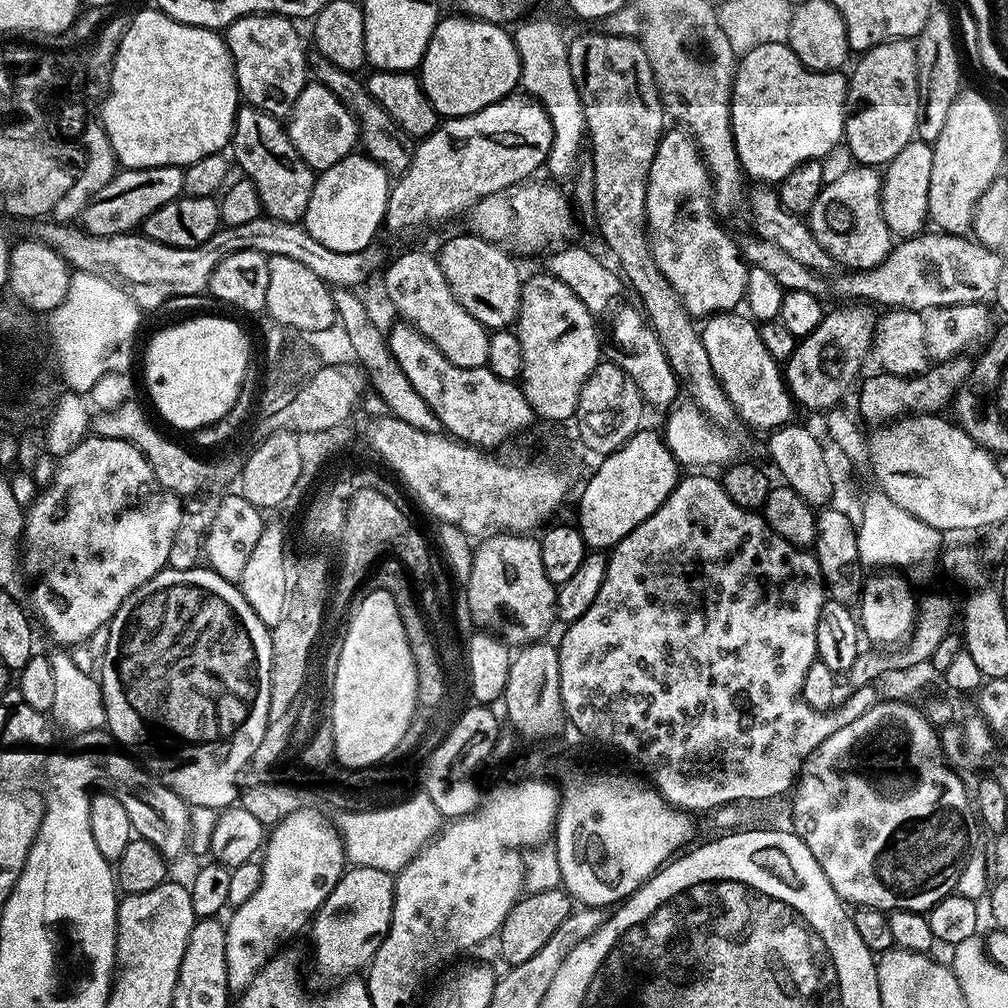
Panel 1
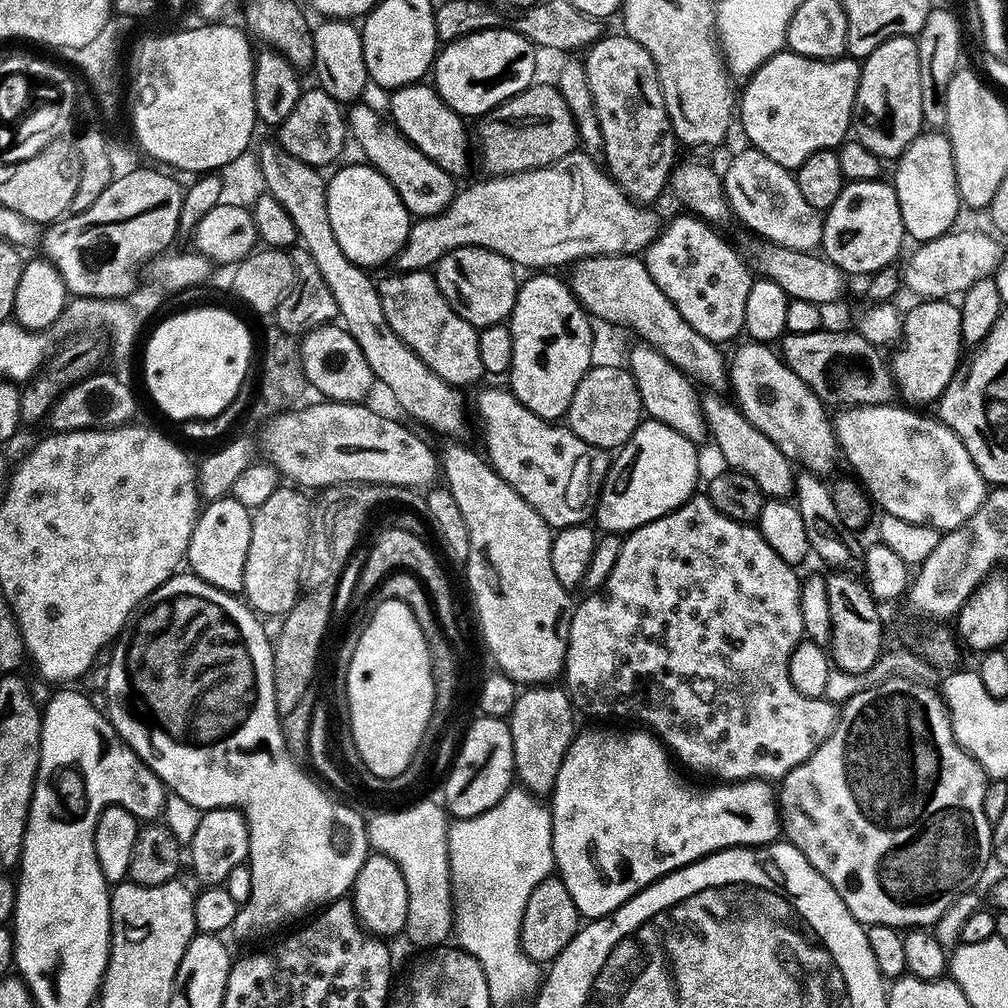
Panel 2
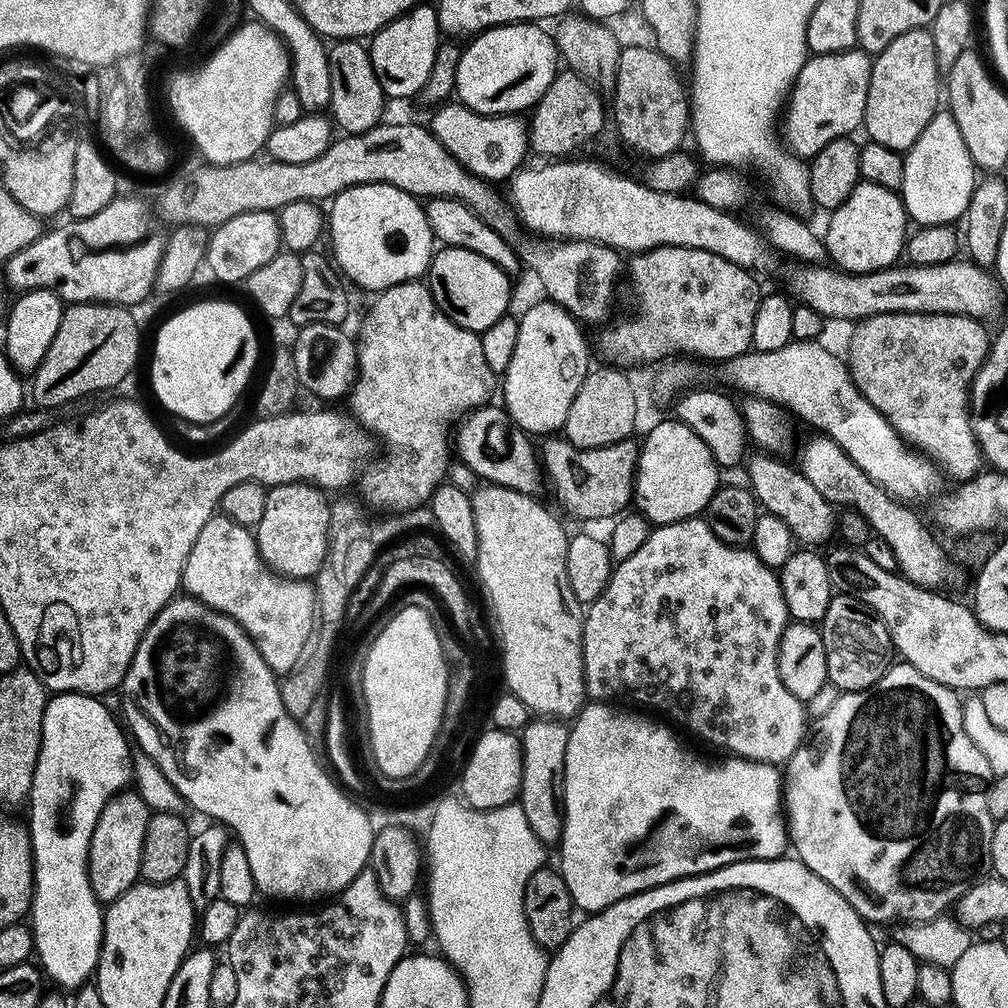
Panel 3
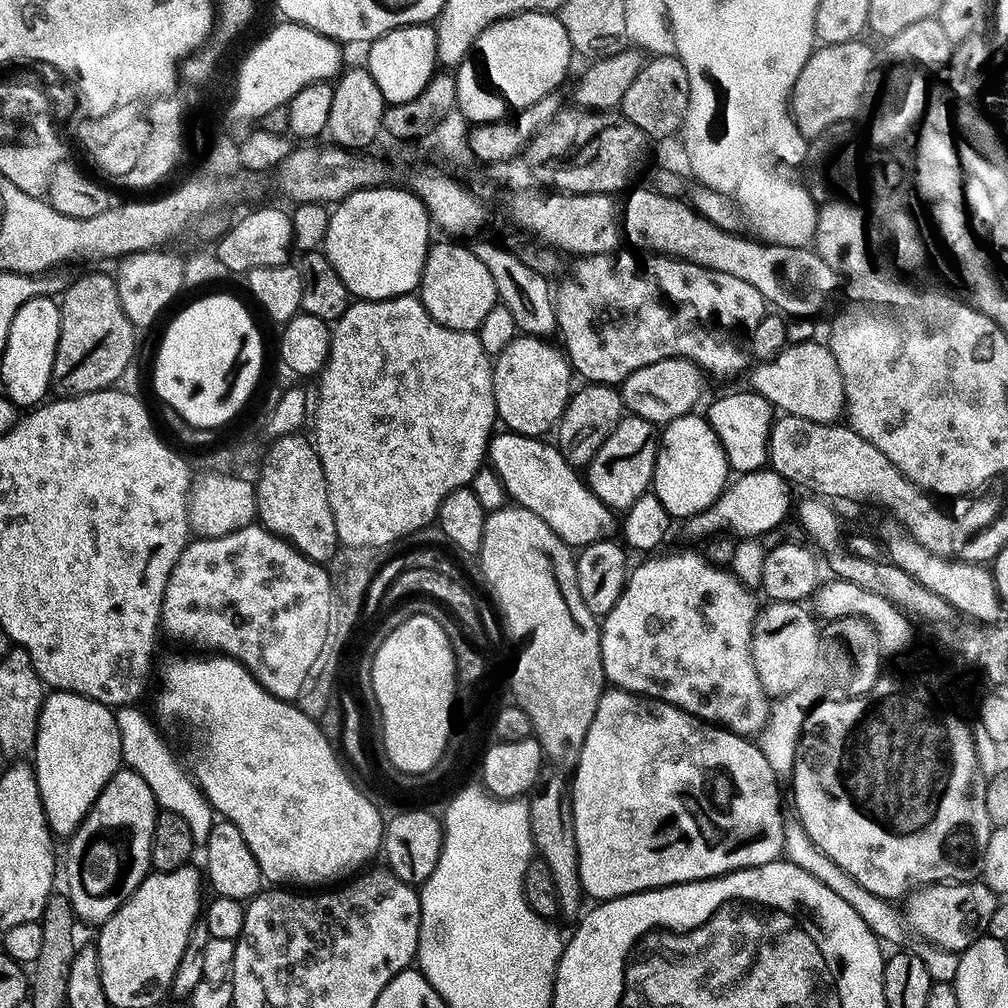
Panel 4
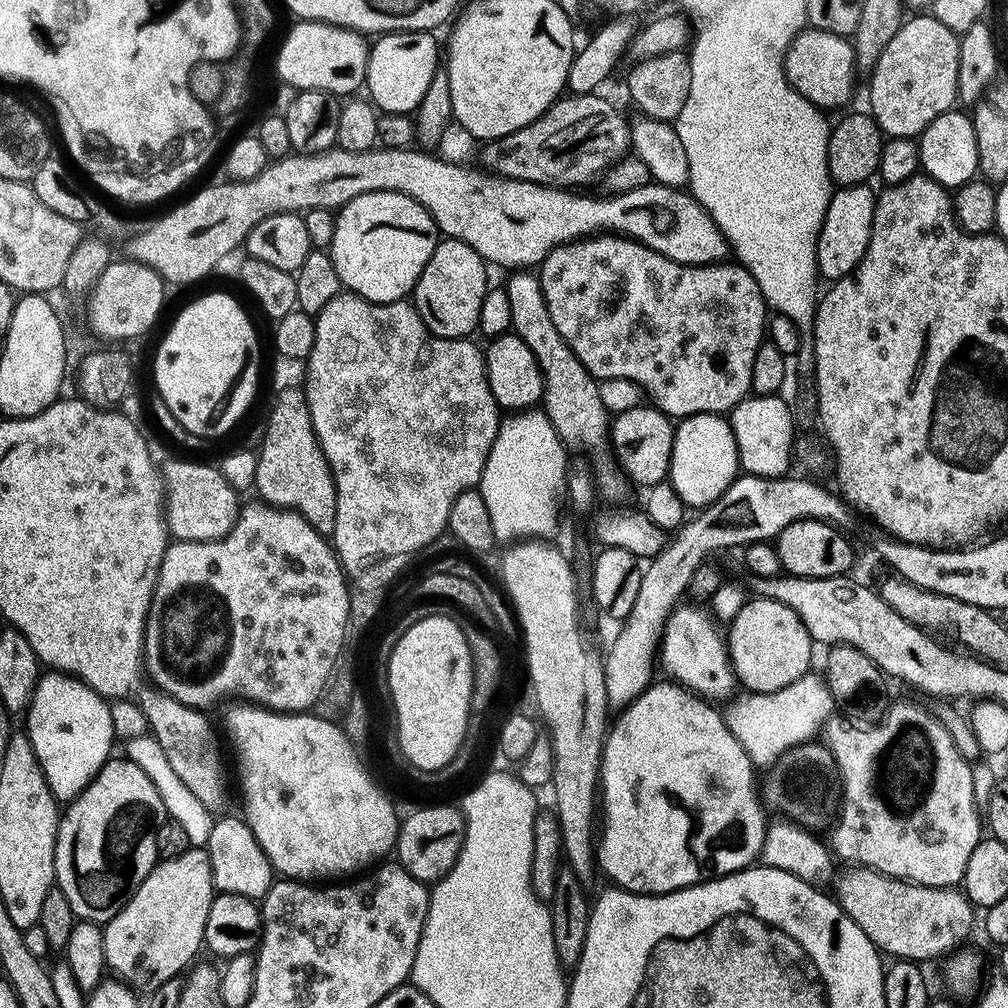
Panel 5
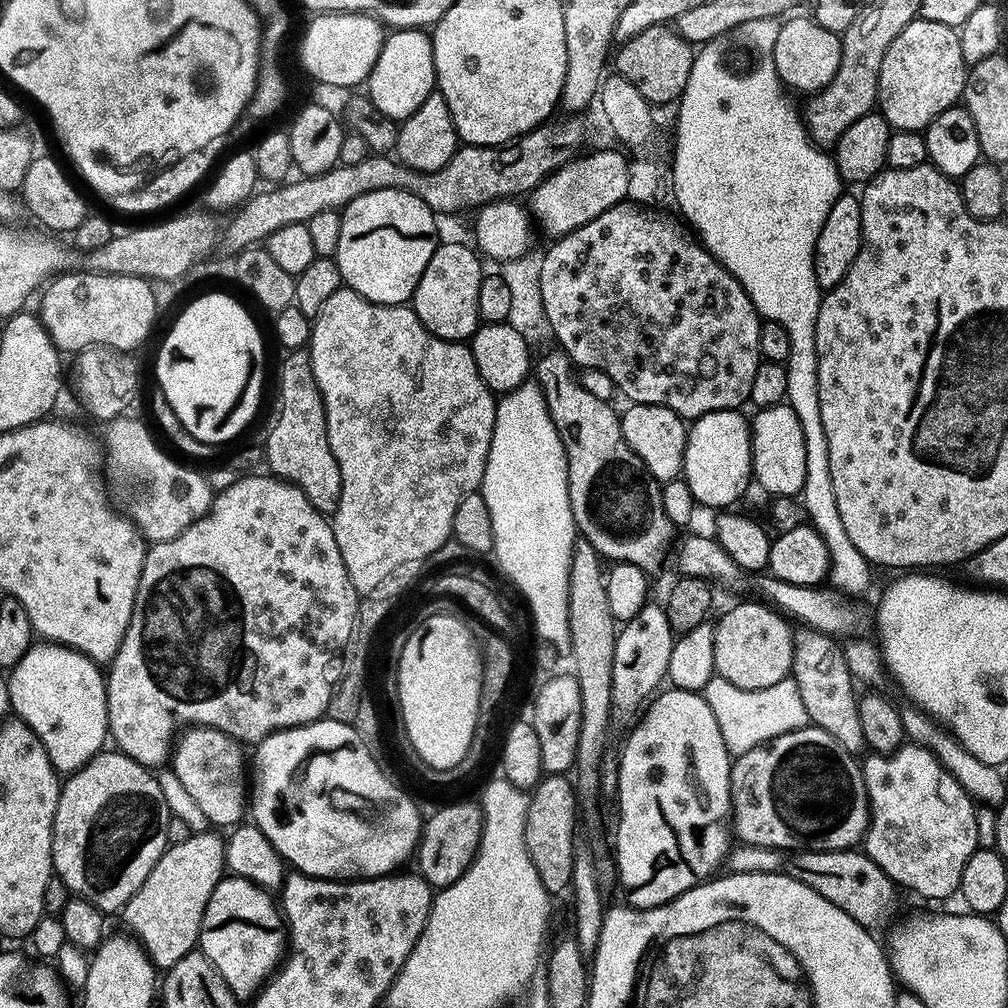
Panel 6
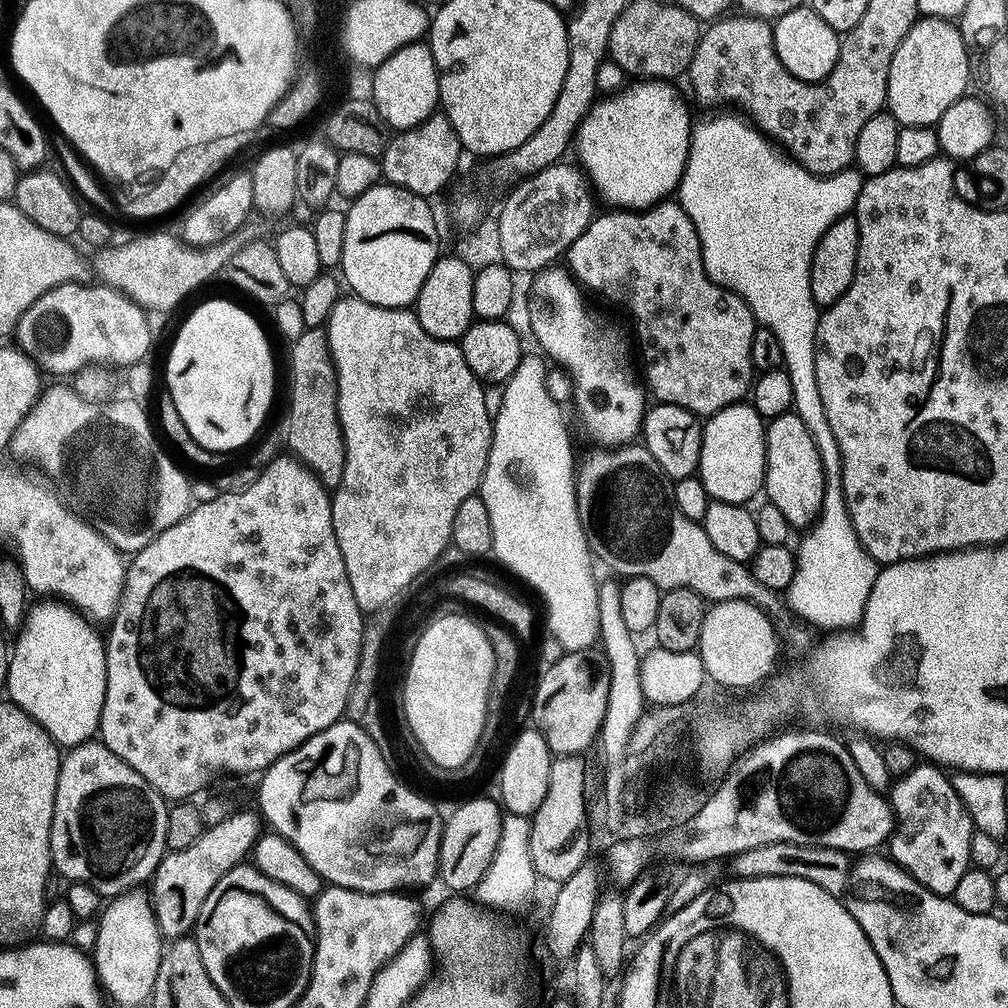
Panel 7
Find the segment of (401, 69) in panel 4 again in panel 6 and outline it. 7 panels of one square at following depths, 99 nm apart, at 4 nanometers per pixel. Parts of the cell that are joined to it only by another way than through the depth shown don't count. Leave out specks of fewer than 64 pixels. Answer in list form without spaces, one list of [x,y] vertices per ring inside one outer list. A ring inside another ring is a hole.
[[[419,28],[389,31],[378,54],[378,62],[374,62],[366,81],[368,99],[374,102],[374,106],[378,106],[378,110],[382,110],[382,114],[399,122],[414,114],[414,110],[418,110],[418,106],[426,102],[426,98],[435,88],[436,71],[431,35]]]

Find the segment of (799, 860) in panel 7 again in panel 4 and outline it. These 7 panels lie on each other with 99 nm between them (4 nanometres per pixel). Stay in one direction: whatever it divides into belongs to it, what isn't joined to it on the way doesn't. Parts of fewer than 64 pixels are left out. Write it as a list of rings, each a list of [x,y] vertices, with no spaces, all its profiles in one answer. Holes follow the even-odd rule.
[[[945,882],[926,884],[908,893],[902,904],[902,915],[907,931],[923,943],[936,948],[961,953],[975,940],[985,935],[998,905],[997,893],[991,892],[982,882]]]

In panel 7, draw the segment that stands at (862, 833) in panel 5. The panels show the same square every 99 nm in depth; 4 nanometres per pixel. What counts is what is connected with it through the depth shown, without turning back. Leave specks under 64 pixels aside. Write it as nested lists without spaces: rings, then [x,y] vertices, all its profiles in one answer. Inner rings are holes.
[[[920,762],[920,765],[917,763],[908,774],[891,785],[890,803],[896,826],[886,845],[887,855],[900,868],[904,868],[908,875],[913,876],[918,883],[926,886],[934,894],[951,897],[954,886],[958,886],[962,874],[966,874],[972,864],[970,838],[974,827],[971,816],[955,793],[949,777],[931,762]]]

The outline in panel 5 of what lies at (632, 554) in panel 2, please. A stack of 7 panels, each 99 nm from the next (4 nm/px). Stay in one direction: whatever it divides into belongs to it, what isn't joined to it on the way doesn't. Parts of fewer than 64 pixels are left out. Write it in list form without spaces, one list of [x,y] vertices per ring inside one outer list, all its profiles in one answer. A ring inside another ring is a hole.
[[[681,603],[670,615],[664,627],[664,636],[660,639],[658,668],[665,672],[673,684],[695,692],[697,696],[709,701],[731,701],[732,691],[738,688],[736,671],[728,657],[728,642],[721,625],[714,619],[707,607],[699,608],[696,604]]]

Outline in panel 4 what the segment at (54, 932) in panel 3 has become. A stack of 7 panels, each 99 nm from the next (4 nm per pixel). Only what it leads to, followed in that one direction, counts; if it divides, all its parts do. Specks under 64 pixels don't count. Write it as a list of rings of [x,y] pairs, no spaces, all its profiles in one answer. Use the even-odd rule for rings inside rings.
[[[49,691],[36,727],[35,756],[36,781],[48,826],[57,837],[67,838],[86,818],[106,782],[122,767],[113,709],[73,692]]]

